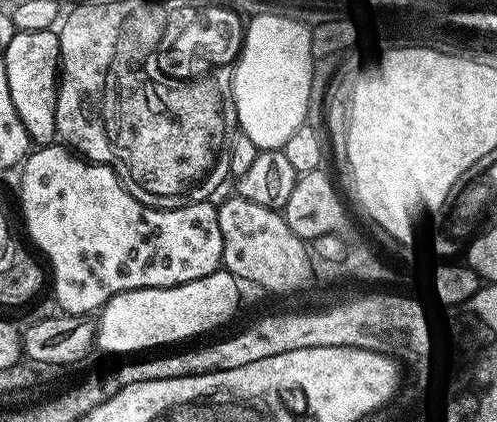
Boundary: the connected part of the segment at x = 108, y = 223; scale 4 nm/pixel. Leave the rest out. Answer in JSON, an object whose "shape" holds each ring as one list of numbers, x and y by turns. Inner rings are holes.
{"shape":[[61,143,34,148,19,172,25,229,53,268,53,297,62,314,84,318,89,315,85,313,96,314,123,291,175,287,222,268,223,235,219,232,217,205,212,200,174,209,152,209,123,188,111,167,86,161]]}

